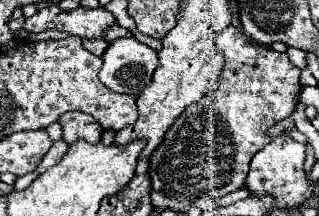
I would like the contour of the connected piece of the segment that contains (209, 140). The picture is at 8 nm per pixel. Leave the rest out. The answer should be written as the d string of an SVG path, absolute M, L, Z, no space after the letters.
M228 26L222 34L218 34L218 50L224 54L224 68L216 80L216 88L210 92L210 104L192 104L188 106L172 124L172 128L164 134L164 142L150 156L150 178L152 188L162 192L172 200L194 200L198 194L208 194L212 198L222 198L244 186L248 166L252 156L268 144L266 130L290 116L294 106L298 104L300 92L300 68L296 68L286 52L274 52L270 46L260 46L246 38L240 28Z

